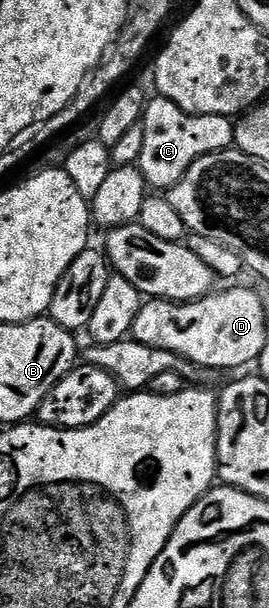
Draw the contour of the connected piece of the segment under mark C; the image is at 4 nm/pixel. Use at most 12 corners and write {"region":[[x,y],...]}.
{"region":[[146,102],[137,168],[169,191],[204,155],[234,145],[235,122]]}

